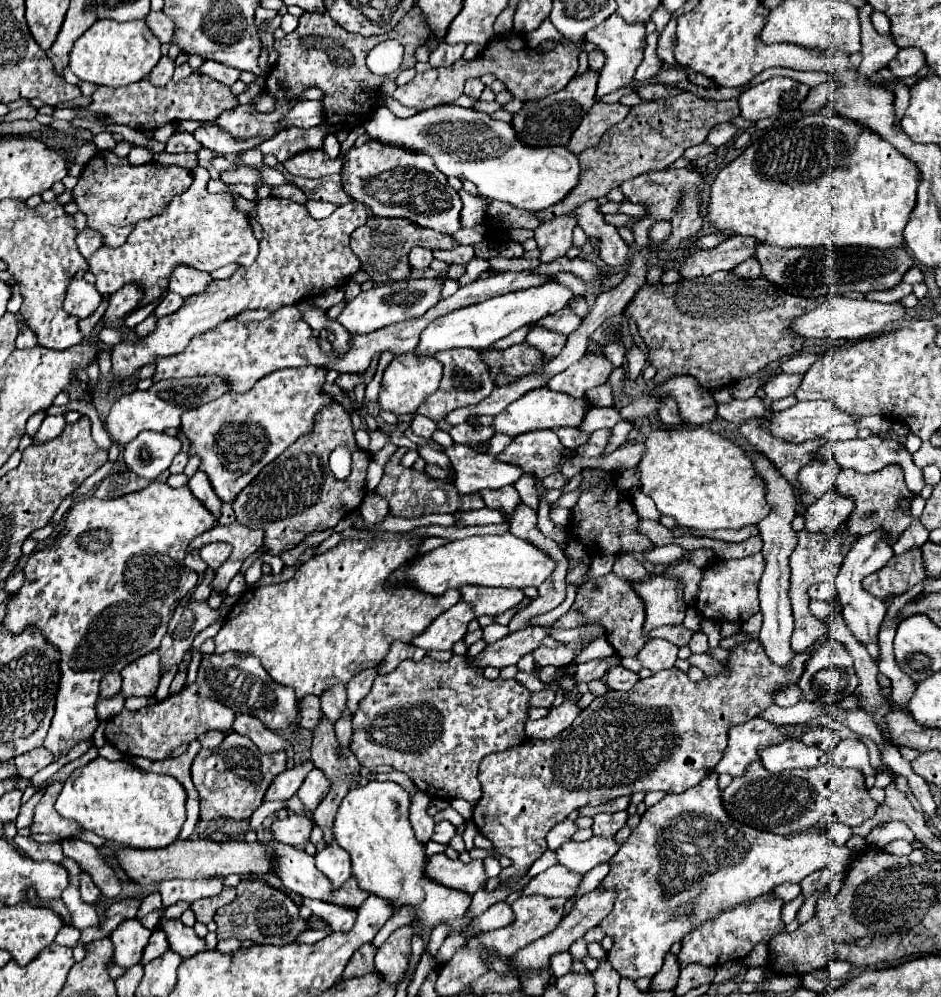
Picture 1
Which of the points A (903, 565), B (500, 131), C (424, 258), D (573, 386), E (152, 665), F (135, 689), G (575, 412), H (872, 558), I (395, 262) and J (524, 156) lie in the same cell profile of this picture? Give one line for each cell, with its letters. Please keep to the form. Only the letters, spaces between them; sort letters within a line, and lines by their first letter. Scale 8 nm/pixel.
A
B J
C
D
E F
G
H
I

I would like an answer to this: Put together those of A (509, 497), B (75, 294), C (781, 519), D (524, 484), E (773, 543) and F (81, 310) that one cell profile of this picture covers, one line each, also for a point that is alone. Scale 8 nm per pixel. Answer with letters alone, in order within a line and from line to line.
A
B F
C E
D

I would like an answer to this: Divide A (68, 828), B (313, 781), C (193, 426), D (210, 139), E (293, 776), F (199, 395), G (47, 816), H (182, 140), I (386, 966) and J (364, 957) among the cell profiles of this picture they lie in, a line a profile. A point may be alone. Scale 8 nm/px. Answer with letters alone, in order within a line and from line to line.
A G
B
C
D
E
F
H
I
J

